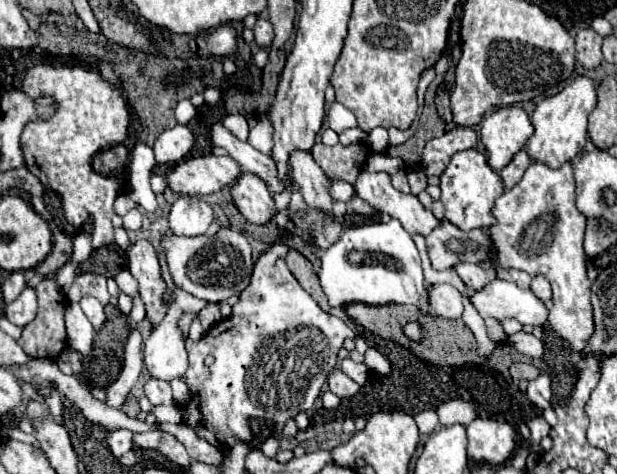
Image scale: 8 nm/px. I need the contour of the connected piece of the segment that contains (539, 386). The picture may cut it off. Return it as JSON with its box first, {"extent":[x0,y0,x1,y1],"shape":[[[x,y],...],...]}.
{"extent":[527,374,551,408],"shape":[[[541,374],[539,378],[531,380],[527,386],[527,398],[537,408],[549,408],[551,406],[551,382],[547,374]]]}

